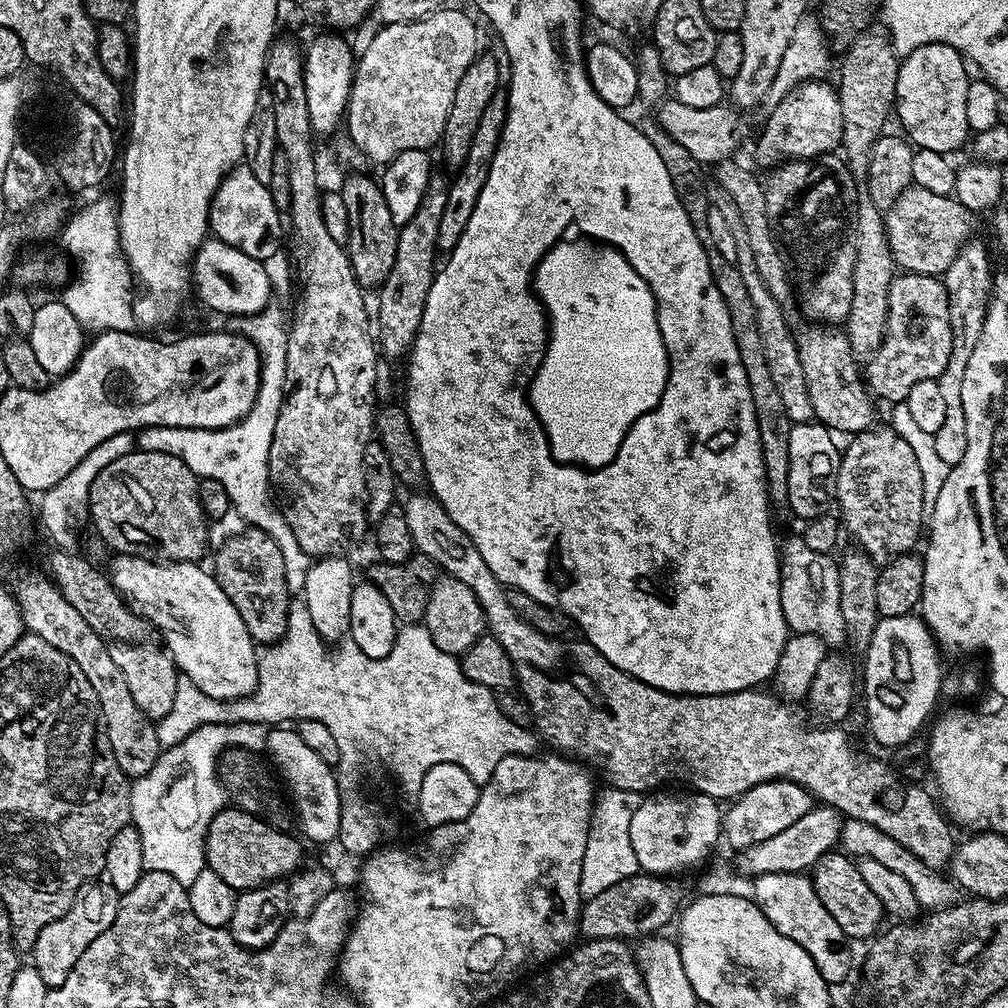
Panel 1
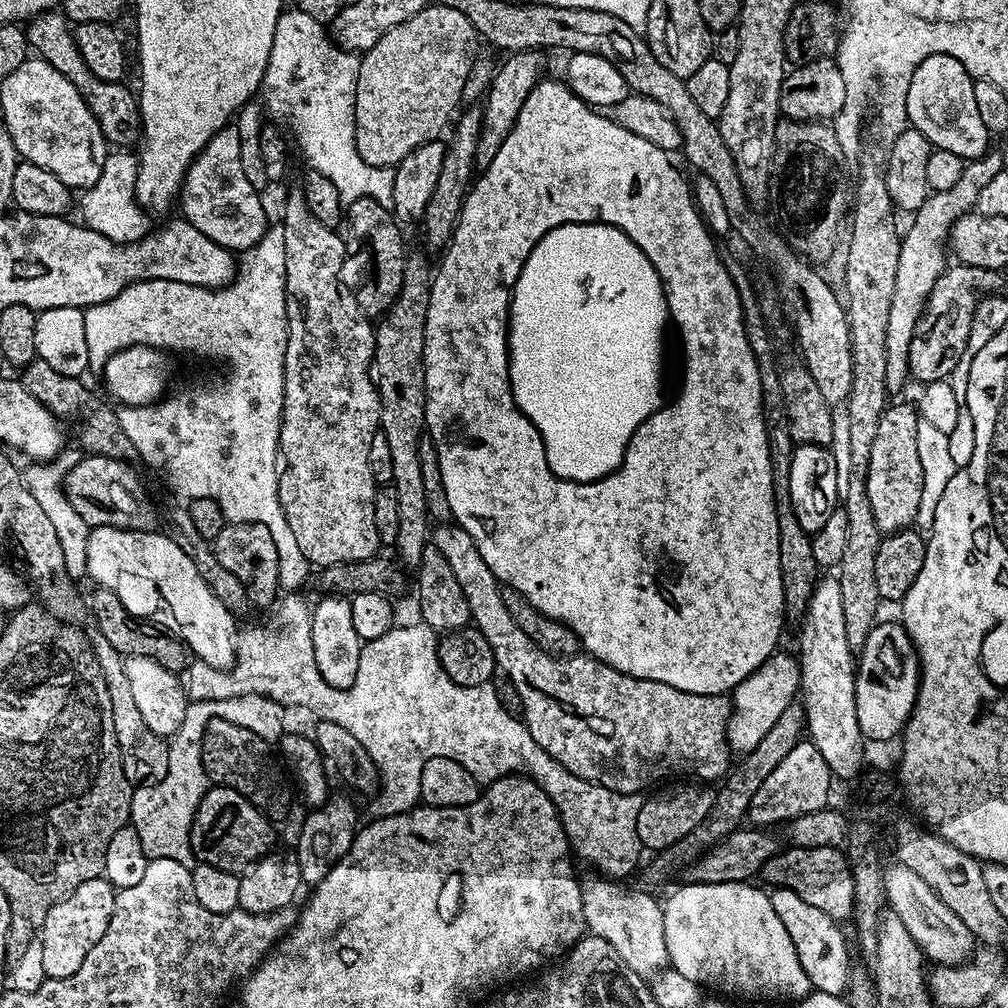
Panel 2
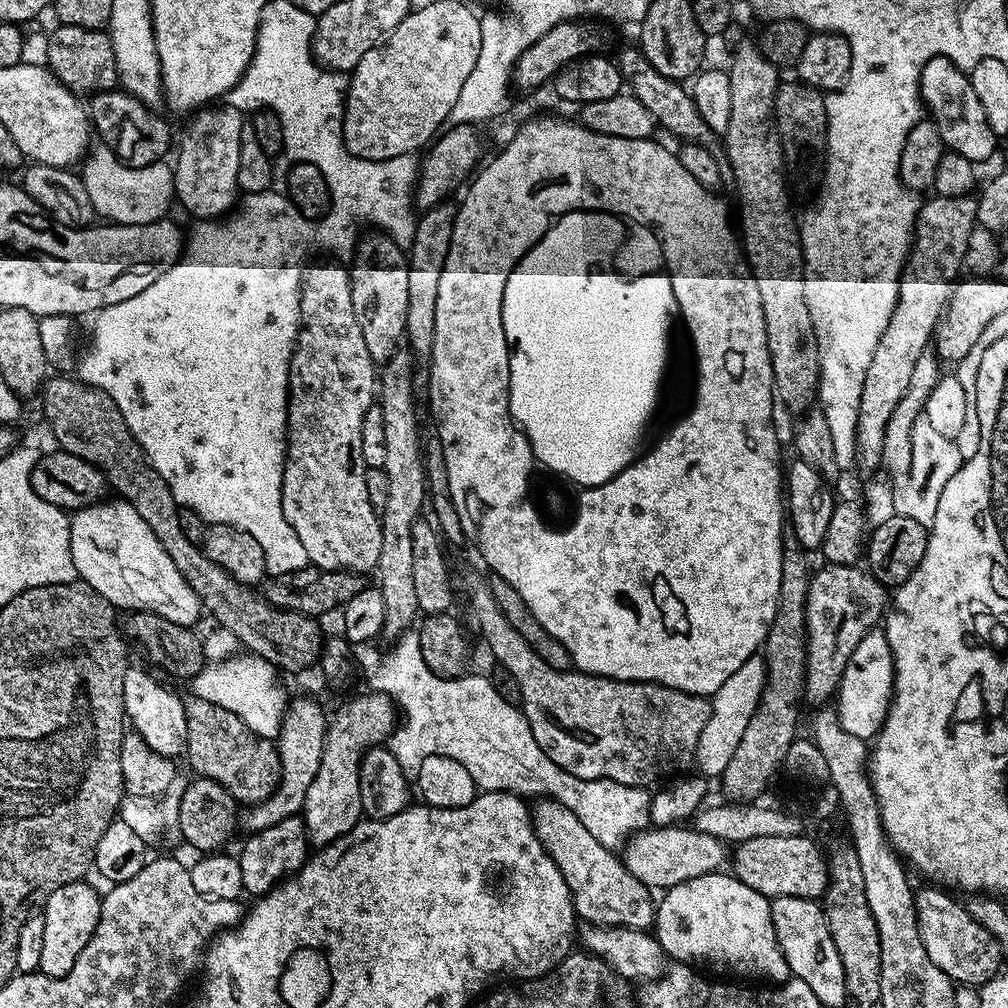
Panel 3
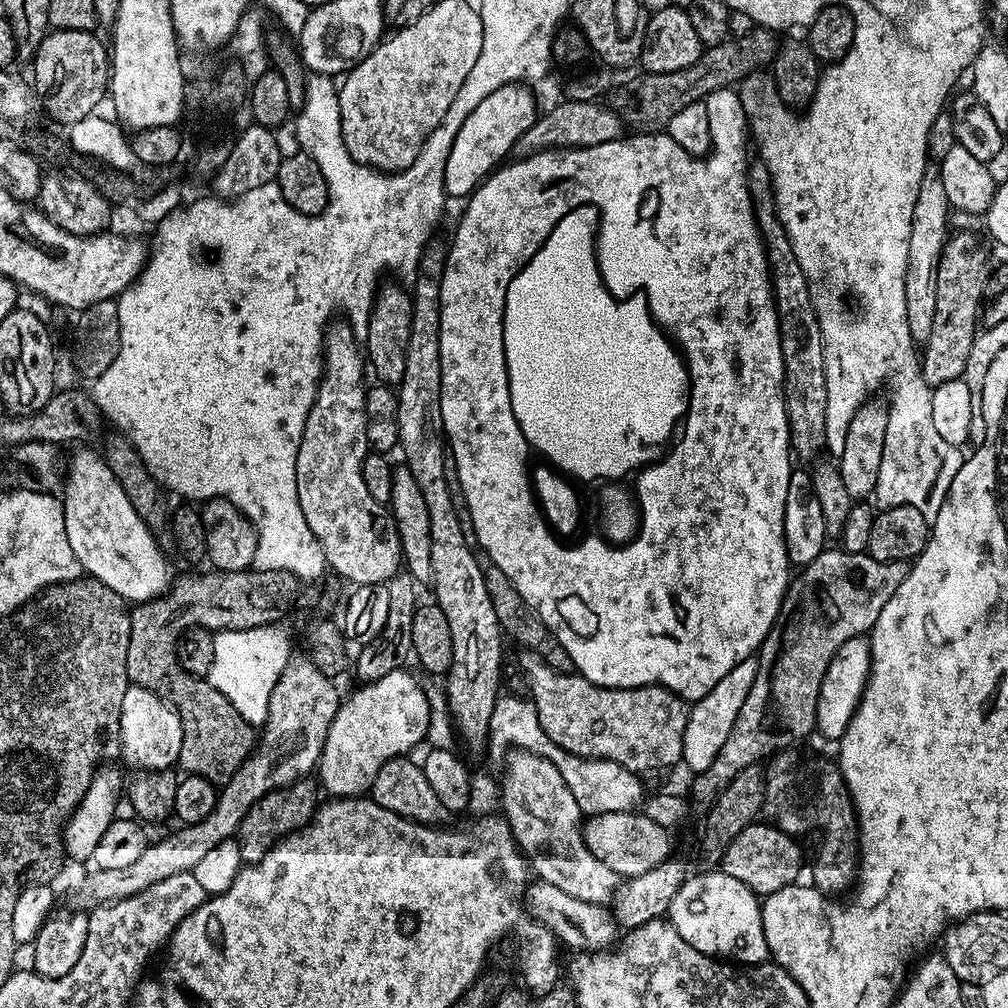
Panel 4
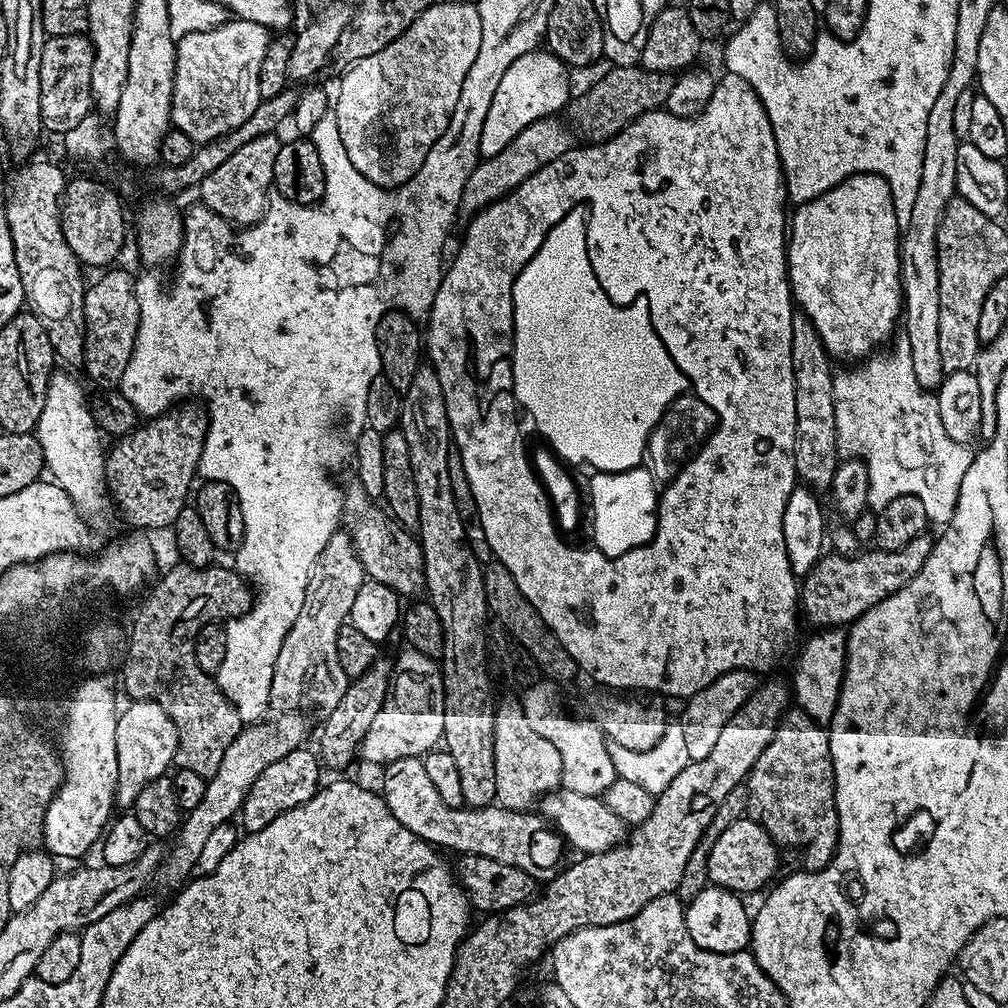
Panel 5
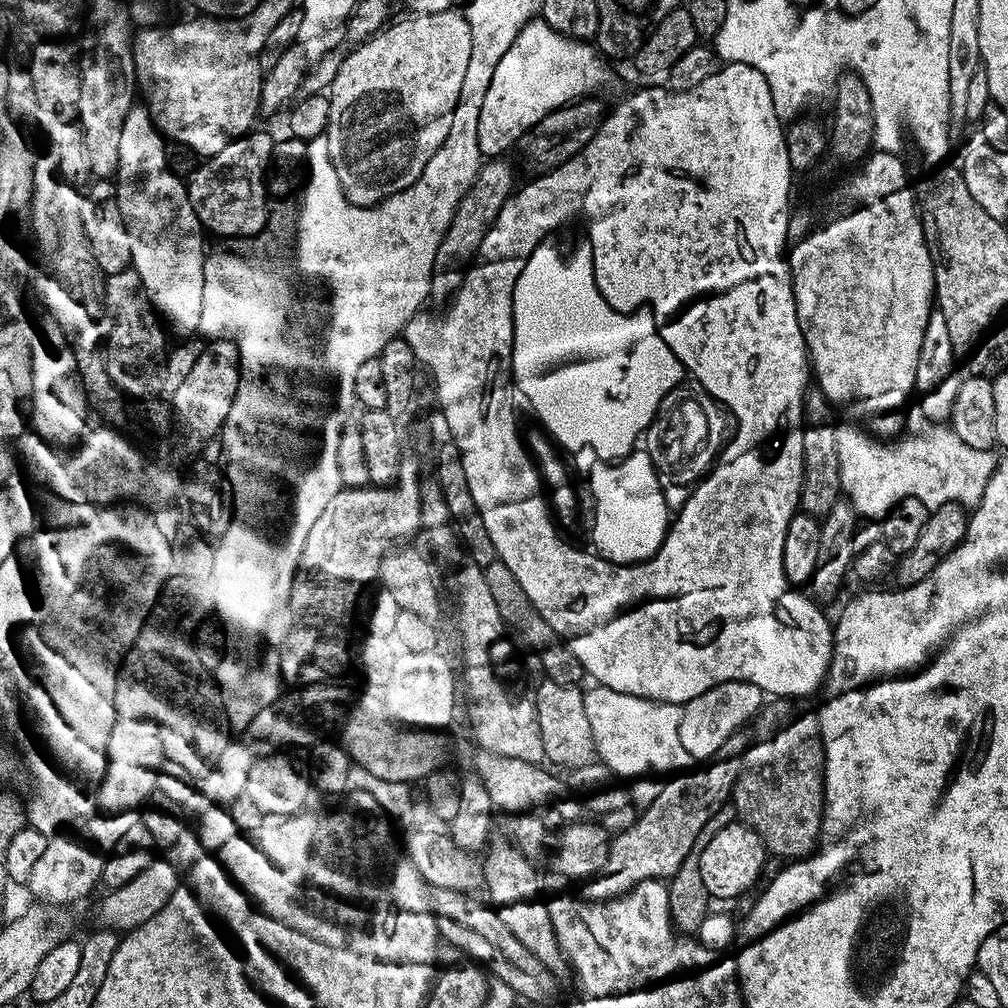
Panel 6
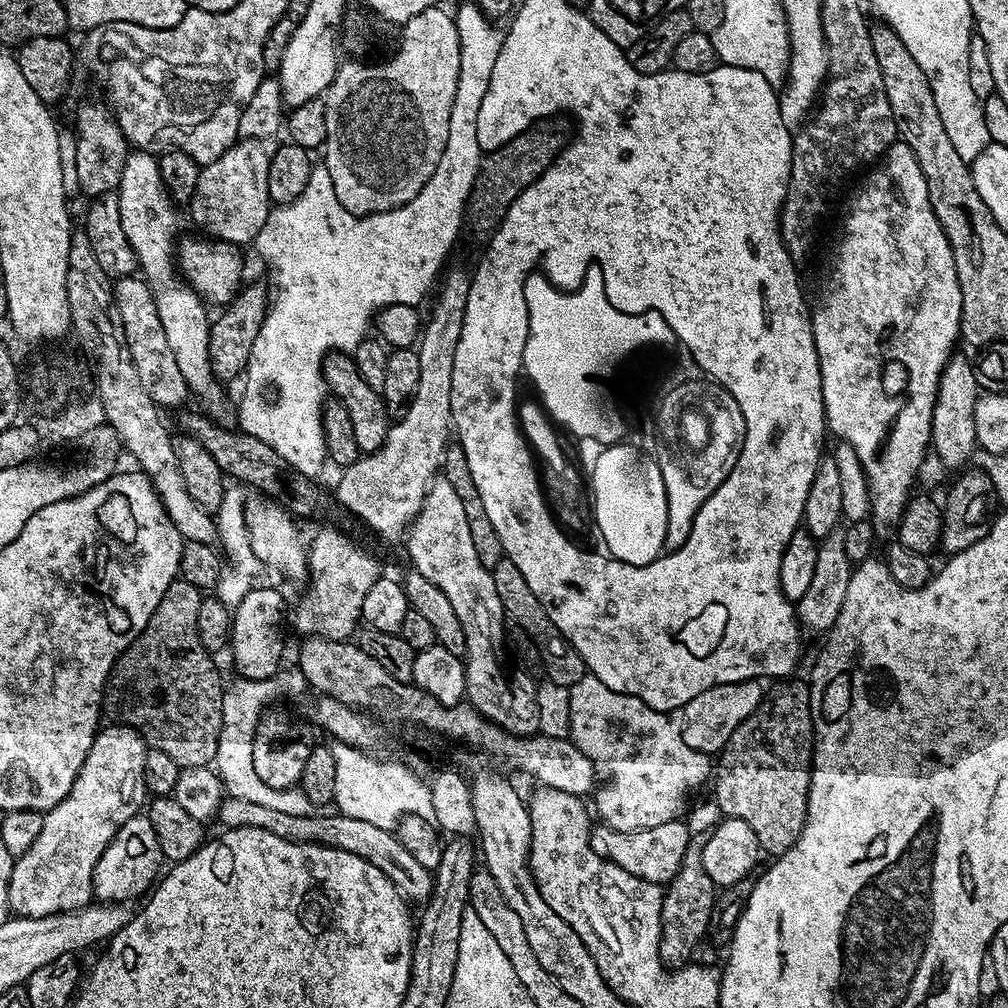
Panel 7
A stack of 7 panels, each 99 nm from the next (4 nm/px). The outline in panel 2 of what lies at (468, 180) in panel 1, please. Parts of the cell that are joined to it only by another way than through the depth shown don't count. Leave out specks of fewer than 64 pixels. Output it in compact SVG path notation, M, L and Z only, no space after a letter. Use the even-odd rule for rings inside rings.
M527 48L525 52L514 52L505 55L500 69L491 73L487 89L482 96L484 104L482 103L480 108L480 133L475 162L477 169L488 168L490 162L494 162L494 154L502 150L502 142L506 142L510 130L514 130L514 122L522 110L522 102L526 102L530 90L534 90L534 86L539 84L545 75L544 56L543 51L535 48Z

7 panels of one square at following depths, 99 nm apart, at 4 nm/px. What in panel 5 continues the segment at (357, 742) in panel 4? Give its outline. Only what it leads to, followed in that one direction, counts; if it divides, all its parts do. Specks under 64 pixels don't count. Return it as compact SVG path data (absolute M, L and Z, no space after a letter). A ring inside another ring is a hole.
M404 650L400 657L395 657L394 672L382 710L374 714L374 722L360 744L359 755L365 756L372 764L380 764L379 766L387 766L394 760L411 756L423 757L433 751L444 739L444 677L441 665L426 654Z

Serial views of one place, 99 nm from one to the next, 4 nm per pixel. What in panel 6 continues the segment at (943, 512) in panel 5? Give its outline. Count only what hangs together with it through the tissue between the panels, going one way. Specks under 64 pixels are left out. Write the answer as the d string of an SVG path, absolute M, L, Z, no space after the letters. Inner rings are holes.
M919 406L911 408L902 424L904 433L892 441L879 440L869 431L864 432L850 422L837 423L834 434L837 436L840 488L854 506L857 515L863 519L882 520L898 501L908 496L918 498L929 511L955 502L974 508L984 496L989 478L996 472L999 457L995 451L968 446L949 425L928 418Z

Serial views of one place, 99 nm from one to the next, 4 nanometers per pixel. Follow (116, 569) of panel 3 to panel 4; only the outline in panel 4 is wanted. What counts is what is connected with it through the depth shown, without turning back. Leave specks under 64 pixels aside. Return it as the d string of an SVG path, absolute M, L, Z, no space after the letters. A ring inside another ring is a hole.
M96 451L76 452L66 464L66 483L62 488L62 501L64 503L64 521L66 522L66 538L70 538L70 550L74 550L74 558L78 558L83 571L89 577L102 582L114 590L114 594L121 596L126 602L143 602L155 600L163 596L170 587L168 564L156 545L153 529L138 518L138 510L130 506L130 498L126 498L126 490L114 478L114 470L103 460Z

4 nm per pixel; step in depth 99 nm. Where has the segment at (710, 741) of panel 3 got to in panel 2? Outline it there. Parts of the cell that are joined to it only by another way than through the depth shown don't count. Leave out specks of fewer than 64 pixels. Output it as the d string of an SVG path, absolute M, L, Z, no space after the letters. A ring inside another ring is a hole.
M783 650L773 652L772 657L750 678L743 680L730 693L732 713L728 719L728 751L729 753L747 754L762 742L770 728L782 715L782 710L794 703L800 692L800 665L795 655L787 656Z

